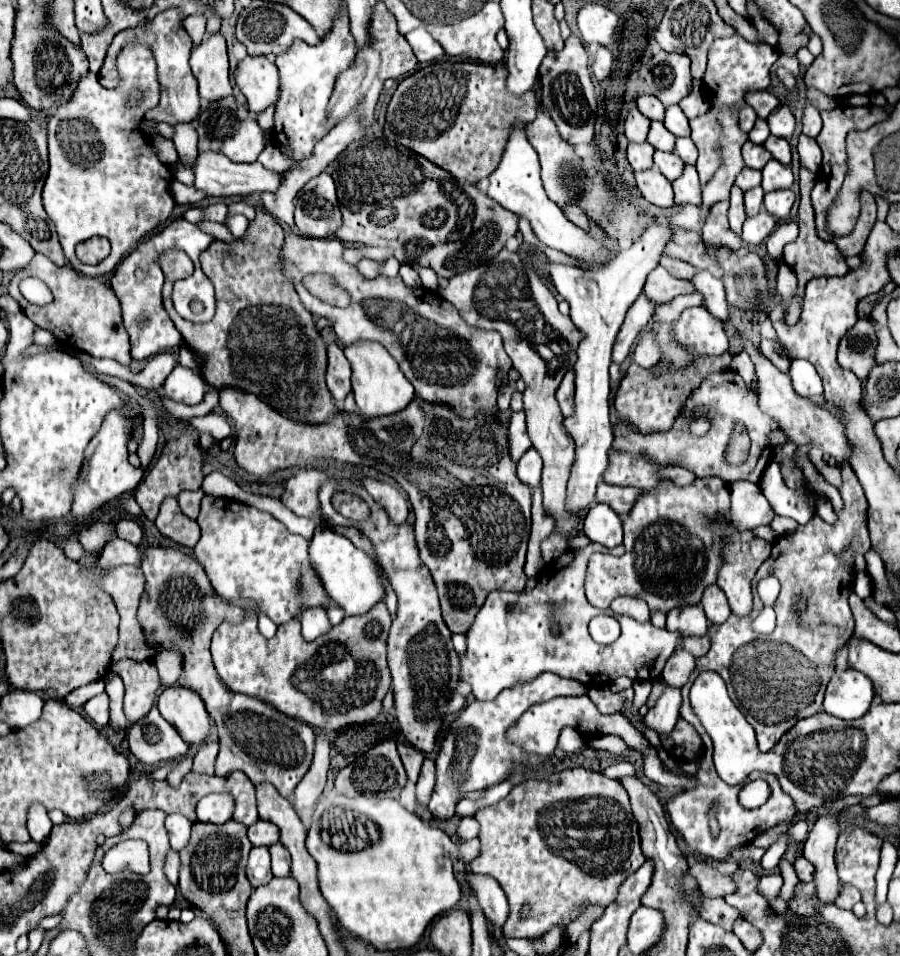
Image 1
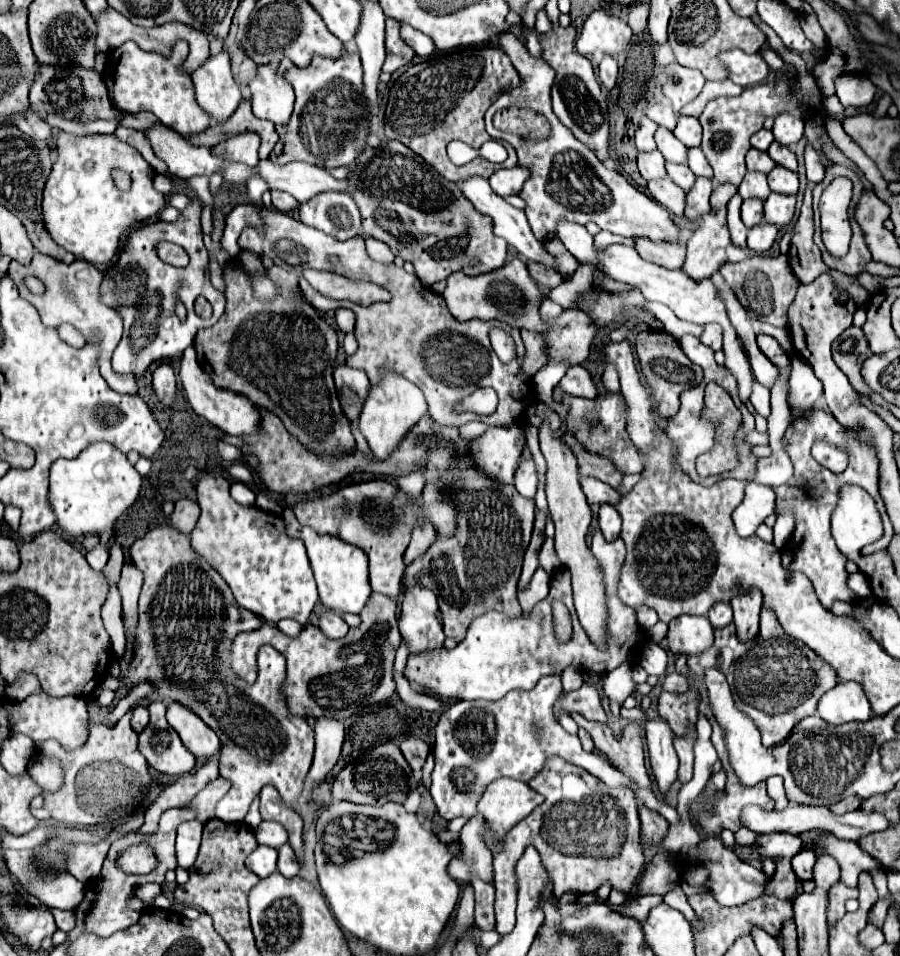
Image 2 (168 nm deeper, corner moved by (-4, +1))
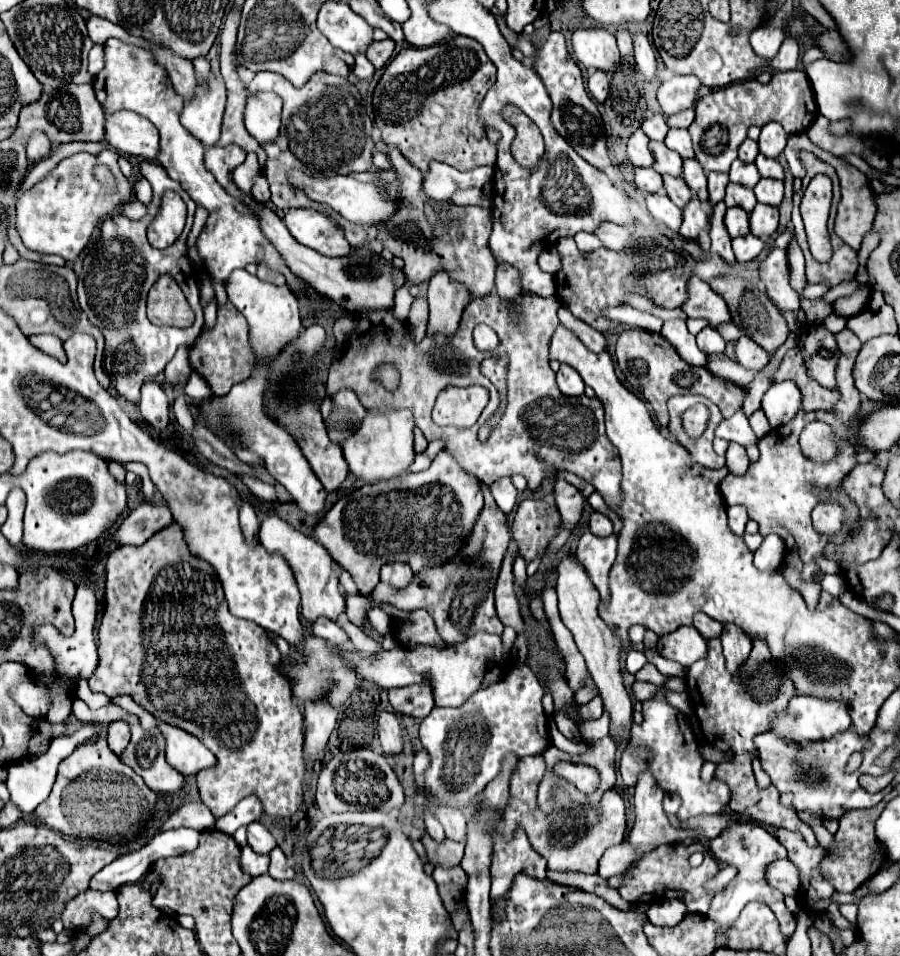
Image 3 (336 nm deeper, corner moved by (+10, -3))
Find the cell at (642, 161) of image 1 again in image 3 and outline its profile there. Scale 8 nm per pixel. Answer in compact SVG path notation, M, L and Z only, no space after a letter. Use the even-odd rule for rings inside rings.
M635 167L635 185L643 193L659 193L663 191L663 181L657 171L651 167Z

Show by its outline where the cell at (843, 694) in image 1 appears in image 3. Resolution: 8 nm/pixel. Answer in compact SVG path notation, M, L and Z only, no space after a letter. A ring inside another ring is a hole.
M795 695L789 701L785 715L779 715L777 723L773 723L773 731L791 741L831 739L835 733L847 731L849 727L851 727L849 707L843 699L823 699L823 697L813 697L813 695Z

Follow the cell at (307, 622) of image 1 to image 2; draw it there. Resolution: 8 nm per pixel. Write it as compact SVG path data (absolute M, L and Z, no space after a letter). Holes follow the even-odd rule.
M325 609L325 611L321 613L321 617L319 617L319 629L321 629L327 637L331 637L331 639L341 639L341 637L347 635L349 625L343 621L343 617L341 617L339 613Z

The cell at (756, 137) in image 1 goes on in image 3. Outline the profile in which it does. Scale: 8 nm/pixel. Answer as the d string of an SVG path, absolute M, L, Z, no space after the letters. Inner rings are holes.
M745 139L741 143L741 147L739 147L739 159L745 161L745 163L753 163L757 153L759 153L759 147L757 147L757 143L753 139Z

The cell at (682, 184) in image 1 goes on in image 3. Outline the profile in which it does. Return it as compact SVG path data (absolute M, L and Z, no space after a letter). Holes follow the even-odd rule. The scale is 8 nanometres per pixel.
M693 195L691 201L687 203L687 207L683 209L683 223L681 223L681 229L679 229L681 237L691 239L691 241L697 239L699 231L703 231L707 227L707 219L709 219L709 215L703 209L703 203L699 201L697 195Z

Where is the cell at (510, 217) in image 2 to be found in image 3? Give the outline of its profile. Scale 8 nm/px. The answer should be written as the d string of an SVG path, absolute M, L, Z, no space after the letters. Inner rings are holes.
M431 163L429 173L423 177L423 191L427 197L439 203L451 203L451 197L459 189L481 189L493 177L493 167L475 167L459 171L445 163Z

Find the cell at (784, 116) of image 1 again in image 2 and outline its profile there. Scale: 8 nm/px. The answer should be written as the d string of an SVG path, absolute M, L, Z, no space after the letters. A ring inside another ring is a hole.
M787 113L779 115L773 125L773 135L777 143L787 145L787 147L797 143L803 137L803 119L787 115Z

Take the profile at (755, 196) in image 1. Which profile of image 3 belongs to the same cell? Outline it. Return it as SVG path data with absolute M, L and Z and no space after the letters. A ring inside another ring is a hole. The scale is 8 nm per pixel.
M731 207L725 213L725 227L731 237L749 235L749 213L745 213L741 207Z

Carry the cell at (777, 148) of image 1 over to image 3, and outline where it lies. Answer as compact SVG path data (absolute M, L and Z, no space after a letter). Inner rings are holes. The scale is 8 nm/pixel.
M757 155L755 159L755 165L761 173L761 177L771 177L771 179L783 179L783 167L779 165L777 159L769 159L765 155Z

